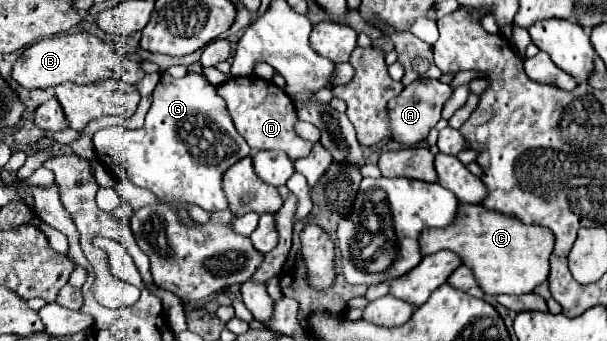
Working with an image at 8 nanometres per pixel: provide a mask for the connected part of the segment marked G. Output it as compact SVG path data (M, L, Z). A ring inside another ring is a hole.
M193 71L181 79L161 73L143 127L137 131L107 127L95 133L93 143L105 167L113 169L115 165L123 165L127 181L153 191L177 211L177 217L185 225L195 223L187 211L189 205L199 205L207 211L223 211L229 207L221 183L223 173L251 153L247 141L235 131L229 111L217 95L217 87Z

